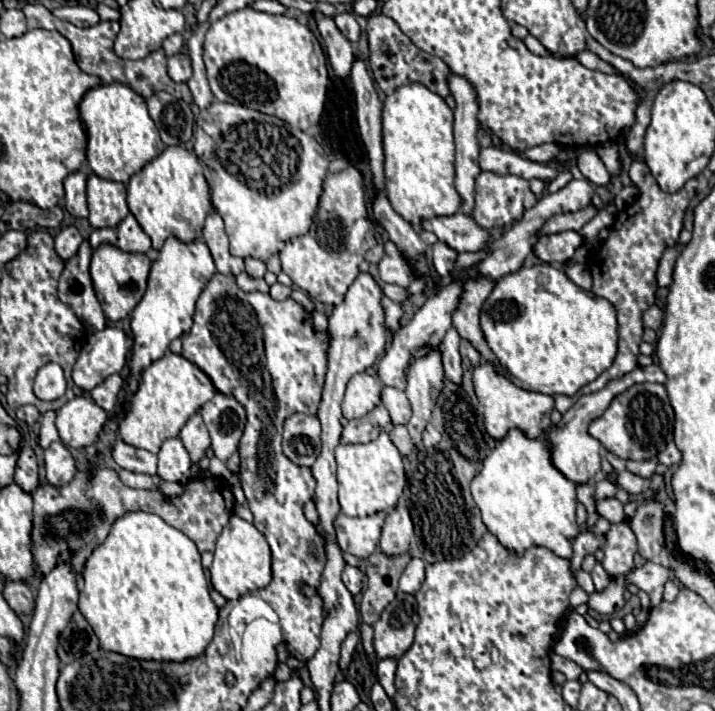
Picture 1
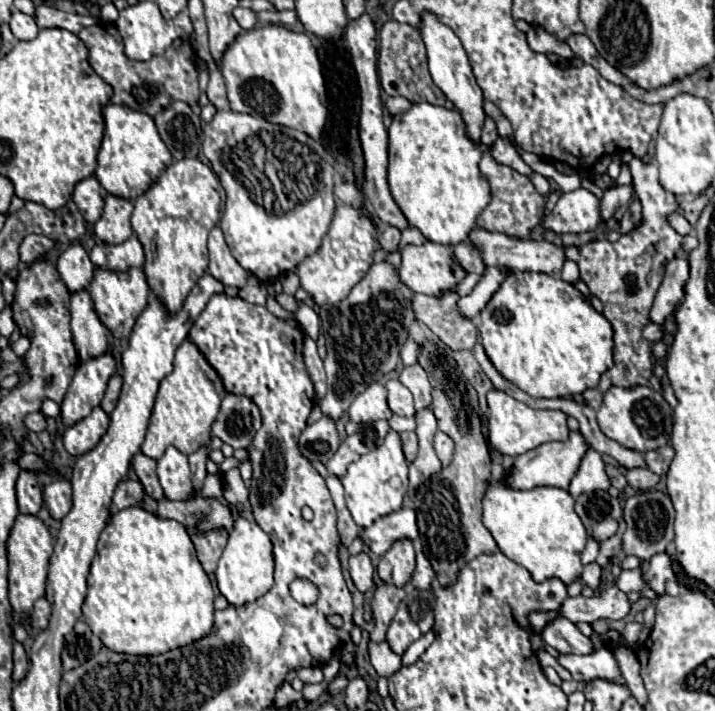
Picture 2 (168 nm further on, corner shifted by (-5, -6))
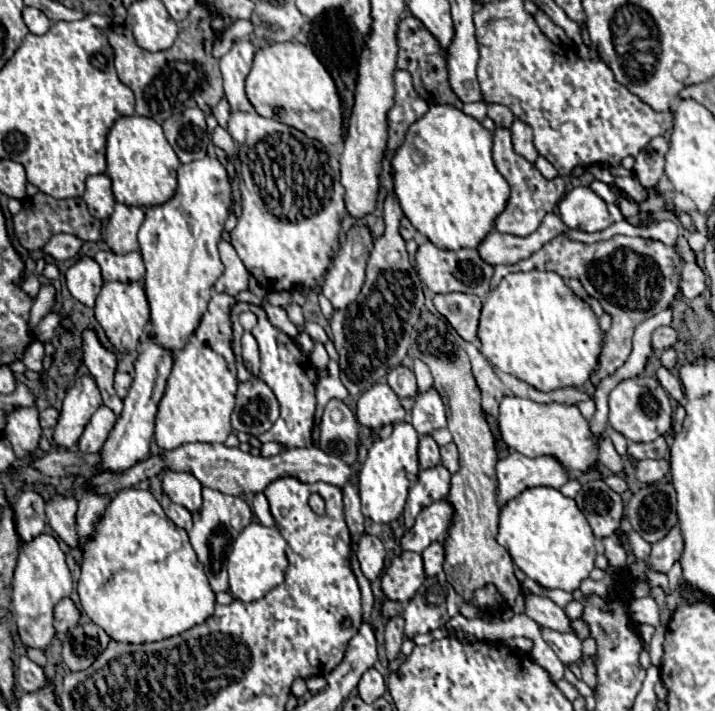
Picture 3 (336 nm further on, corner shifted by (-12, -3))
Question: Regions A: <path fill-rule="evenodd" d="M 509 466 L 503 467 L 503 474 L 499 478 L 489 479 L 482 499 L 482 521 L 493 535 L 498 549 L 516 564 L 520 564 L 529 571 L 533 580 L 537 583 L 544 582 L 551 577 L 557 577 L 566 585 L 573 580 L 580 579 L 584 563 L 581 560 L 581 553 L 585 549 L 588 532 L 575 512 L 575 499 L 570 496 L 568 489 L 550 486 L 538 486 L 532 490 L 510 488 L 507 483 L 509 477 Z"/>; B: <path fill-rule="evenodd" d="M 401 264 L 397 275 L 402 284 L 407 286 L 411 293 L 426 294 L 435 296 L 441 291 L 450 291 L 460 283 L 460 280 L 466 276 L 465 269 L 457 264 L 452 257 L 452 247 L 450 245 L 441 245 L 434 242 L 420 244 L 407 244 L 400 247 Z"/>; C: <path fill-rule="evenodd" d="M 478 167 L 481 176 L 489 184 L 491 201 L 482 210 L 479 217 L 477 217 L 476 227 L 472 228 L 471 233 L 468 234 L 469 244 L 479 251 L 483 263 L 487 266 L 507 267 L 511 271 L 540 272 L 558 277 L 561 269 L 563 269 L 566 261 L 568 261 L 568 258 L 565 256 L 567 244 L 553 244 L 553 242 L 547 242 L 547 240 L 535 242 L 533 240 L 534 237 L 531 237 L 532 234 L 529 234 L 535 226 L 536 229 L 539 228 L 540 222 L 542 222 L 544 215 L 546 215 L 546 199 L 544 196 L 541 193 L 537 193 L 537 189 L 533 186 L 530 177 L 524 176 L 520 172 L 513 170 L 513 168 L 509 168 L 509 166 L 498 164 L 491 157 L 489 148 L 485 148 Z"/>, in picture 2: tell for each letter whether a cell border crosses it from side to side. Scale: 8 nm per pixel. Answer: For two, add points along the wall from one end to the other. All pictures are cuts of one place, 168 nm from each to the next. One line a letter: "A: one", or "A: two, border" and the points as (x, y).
A: one
B: one
C: two, border (476, 227), (480, 226), (493, 231), (500, 231), (514, 237), (531, 237)

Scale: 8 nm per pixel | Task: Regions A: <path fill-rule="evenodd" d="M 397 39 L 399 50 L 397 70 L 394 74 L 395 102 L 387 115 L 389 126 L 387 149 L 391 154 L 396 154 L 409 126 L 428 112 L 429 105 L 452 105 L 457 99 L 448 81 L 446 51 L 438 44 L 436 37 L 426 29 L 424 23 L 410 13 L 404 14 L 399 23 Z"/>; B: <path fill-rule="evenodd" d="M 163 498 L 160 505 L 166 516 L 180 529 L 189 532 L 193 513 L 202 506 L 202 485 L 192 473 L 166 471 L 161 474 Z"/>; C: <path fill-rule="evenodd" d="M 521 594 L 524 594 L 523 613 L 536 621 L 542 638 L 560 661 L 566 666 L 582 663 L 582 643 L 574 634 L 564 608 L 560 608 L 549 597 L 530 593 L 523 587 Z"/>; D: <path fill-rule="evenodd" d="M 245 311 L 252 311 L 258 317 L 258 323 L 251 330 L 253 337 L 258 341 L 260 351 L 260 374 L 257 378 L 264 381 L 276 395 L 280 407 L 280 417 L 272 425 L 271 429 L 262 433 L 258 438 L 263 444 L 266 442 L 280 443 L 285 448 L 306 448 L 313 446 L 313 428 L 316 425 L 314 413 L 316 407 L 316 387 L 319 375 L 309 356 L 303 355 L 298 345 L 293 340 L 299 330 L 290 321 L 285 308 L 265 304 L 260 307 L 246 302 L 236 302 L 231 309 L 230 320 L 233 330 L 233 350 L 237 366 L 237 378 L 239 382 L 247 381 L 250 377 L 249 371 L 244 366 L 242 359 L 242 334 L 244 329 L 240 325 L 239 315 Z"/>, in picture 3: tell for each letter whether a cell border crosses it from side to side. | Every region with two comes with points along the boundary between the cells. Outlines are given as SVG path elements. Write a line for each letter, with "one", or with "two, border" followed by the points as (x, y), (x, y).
A: two, border (397, 70), (404, 68), (410, 74), (413, 88), (429, 104)
B: two, border (164, 494), (174, 502), (184, 506), (192, 514)
C: two, border (539, 626), (554, 628), (561, 632), (572, 632)
D: two, border (263, 307), (267, 319), (292, 338)

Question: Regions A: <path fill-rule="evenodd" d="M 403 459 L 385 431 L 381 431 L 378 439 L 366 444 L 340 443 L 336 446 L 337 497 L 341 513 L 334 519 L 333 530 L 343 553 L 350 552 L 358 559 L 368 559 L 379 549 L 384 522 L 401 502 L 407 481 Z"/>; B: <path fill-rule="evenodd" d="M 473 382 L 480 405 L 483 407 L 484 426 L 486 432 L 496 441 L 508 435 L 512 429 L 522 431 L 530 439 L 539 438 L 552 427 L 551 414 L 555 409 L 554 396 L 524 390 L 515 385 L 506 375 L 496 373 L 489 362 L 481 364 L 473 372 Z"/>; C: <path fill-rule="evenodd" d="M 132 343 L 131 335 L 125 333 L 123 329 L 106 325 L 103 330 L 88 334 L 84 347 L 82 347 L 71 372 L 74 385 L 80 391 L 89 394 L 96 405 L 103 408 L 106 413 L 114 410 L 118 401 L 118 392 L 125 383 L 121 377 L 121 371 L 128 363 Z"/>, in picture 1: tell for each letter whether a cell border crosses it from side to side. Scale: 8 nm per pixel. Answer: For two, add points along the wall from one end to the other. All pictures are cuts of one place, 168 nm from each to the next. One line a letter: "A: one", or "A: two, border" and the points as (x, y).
A: two, border (389, 512), (381, 510), (363, 516), (350, 516), (341, 513)
B: one
C: two, border (120, 374), (117, 372), (108, 375), (87, 393)

